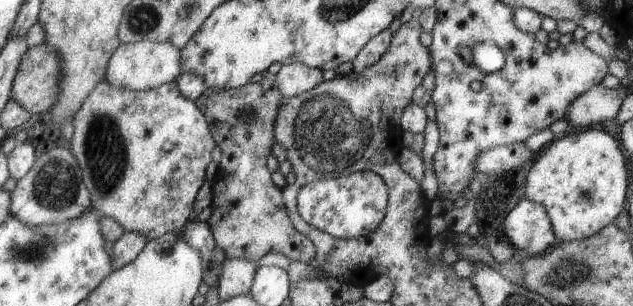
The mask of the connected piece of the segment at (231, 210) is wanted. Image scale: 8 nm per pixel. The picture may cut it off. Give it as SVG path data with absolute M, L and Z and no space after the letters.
M268 75L260 82L249 82L241 88L205 89L197 98L197 108L209 121L212 135L221 149L221 162L213 179L213 202L208 225L215 237L216 246L226 258L243 258L258 262L265 254L275 251L292 261L311 264L316 255L315 246L292 223L283 204L281 190L273 184L267 168L267 154L271 154L273 130L281 107L280 89L274 76Z

